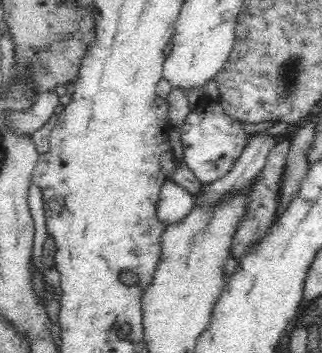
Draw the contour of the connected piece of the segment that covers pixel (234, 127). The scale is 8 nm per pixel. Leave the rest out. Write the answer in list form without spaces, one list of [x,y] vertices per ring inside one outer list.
[[[218,100],[201,106],[197,103],[179,126],[182,143],[182,160],[203,184],[208,185],[224,178],[242,155],[248,136],[242,121],[226,115]]]

